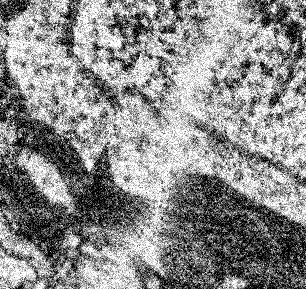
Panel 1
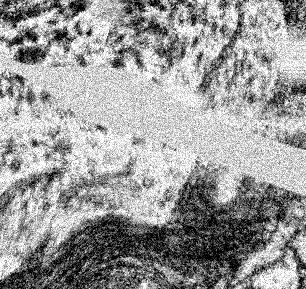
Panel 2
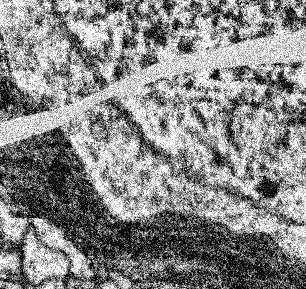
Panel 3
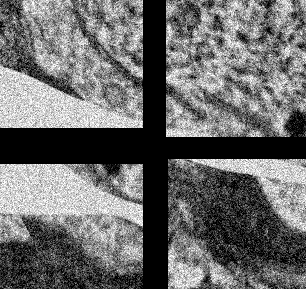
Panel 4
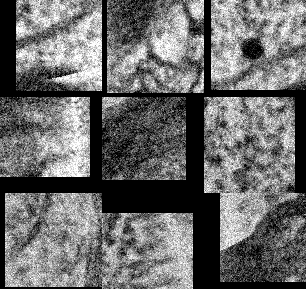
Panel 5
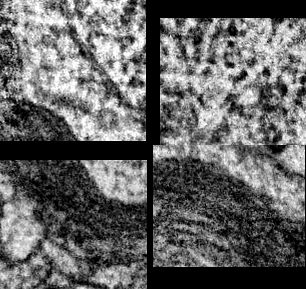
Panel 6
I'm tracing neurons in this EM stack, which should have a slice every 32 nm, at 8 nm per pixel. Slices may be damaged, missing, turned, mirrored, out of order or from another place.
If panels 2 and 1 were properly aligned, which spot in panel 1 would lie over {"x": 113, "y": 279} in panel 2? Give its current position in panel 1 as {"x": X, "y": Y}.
{"x": 173, "y": 245}

